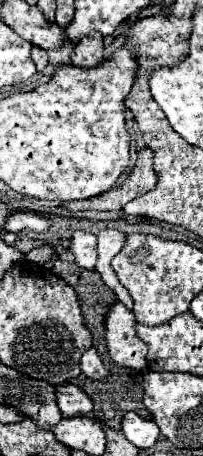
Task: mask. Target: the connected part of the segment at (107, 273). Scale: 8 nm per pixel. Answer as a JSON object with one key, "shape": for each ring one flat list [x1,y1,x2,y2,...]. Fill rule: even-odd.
{"shape":[[113,228,101,230,99,232,99,242,97,242,97,254,99,254,99,258,97,258,95,270,101,274,105,286,111,288,117,294,119,302,123,302,127,308,133,308,133,300,131,300,127,288,117,280,117,276,115,276,115,272,111,268,111,260,113,260,113,256,117,252,123,250,125,240,127,240,127,234,119,232,119,230,113,230]]}

